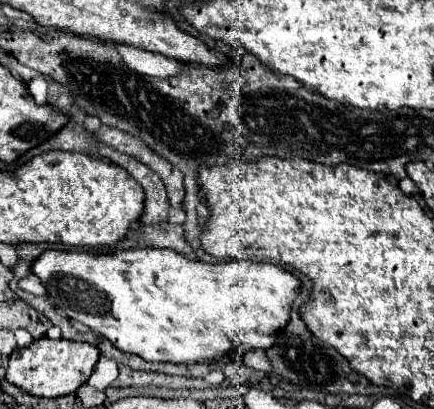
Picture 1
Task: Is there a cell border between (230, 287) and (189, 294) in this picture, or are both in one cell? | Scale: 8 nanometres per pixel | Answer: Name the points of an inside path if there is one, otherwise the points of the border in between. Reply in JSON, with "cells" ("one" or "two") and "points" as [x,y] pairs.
{"cells":"one","points":[[213,303]]}

